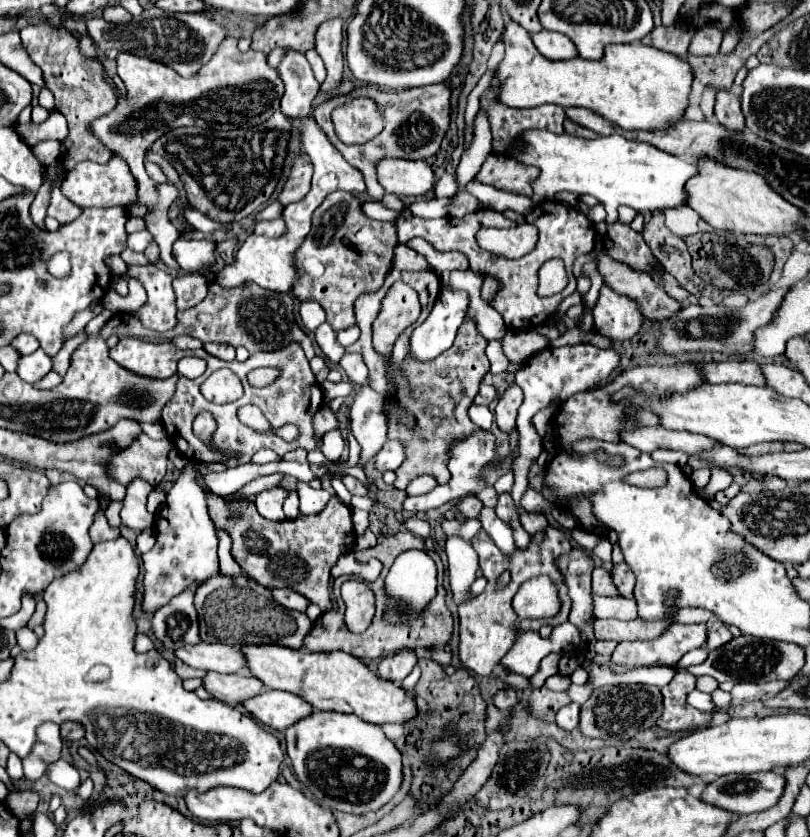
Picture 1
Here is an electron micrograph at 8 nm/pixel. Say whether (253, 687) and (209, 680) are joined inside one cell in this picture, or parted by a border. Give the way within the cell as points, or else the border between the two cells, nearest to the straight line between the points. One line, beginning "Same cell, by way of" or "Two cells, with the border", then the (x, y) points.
Same cell, by way of (231, 690)

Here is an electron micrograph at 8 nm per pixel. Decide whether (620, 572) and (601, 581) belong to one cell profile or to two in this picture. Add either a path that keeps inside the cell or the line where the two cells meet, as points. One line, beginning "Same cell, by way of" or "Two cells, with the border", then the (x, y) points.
Two cells, with the border (610, 573), (610, 575), (612, 576), (612, 581), (614, 582), (616, 589), (619, 591), (619, 594)

